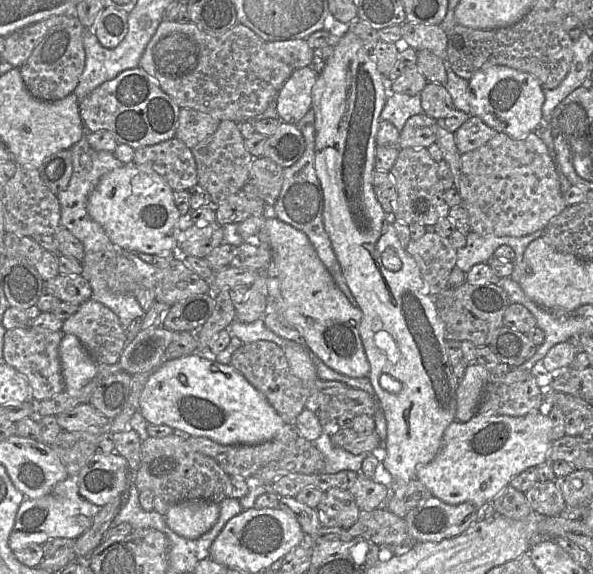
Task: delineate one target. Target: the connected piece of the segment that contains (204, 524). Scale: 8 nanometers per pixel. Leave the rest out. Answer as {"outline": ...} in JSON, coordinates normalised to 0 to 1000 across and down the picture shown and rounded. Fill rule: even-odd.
{"outline":[[[309,873],[287,882],[277,901],[292,927],[315,939],[332,939],[361,916],[369,892],[366,876]]]}

